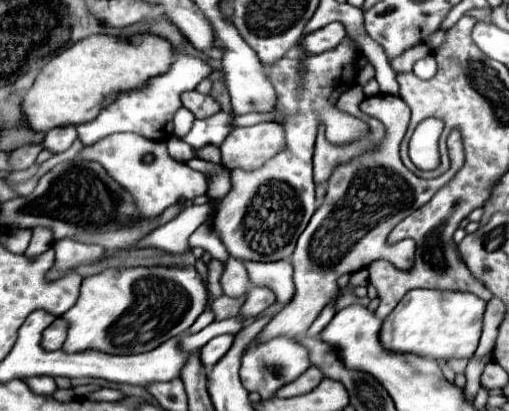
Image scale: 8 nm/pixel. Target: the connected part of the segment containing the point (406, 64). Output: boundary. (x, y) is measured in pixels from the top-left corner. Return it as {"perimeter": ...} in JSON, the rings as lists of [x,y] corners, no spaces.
{"perimeter":[[[417,45],[417,49],[407,49],[405,53],[401,53],[399,57],[395,57],[393,61],[389,61],[389,65],[391,65],[391,69],[395,73],[411,73],[413,63],[419,61],[419,59],[423,59],[429,53],[431,53],[431,49],[427,45]]]}

